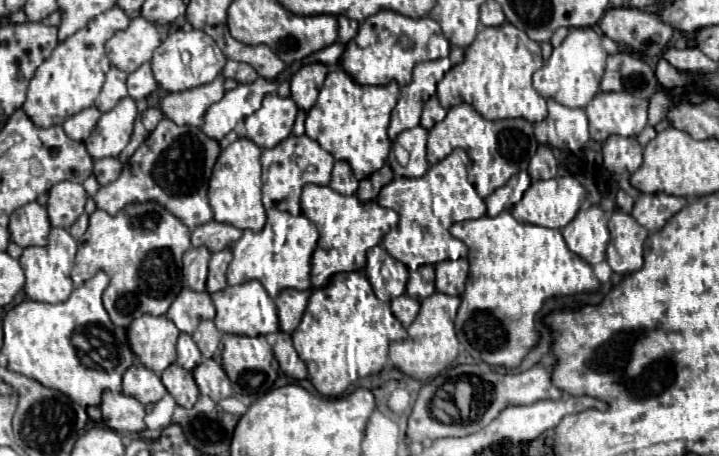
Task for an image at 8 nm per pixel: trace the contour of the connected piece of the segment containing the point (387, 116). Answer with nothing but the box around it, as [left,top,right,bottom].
[307,67,399,179]

